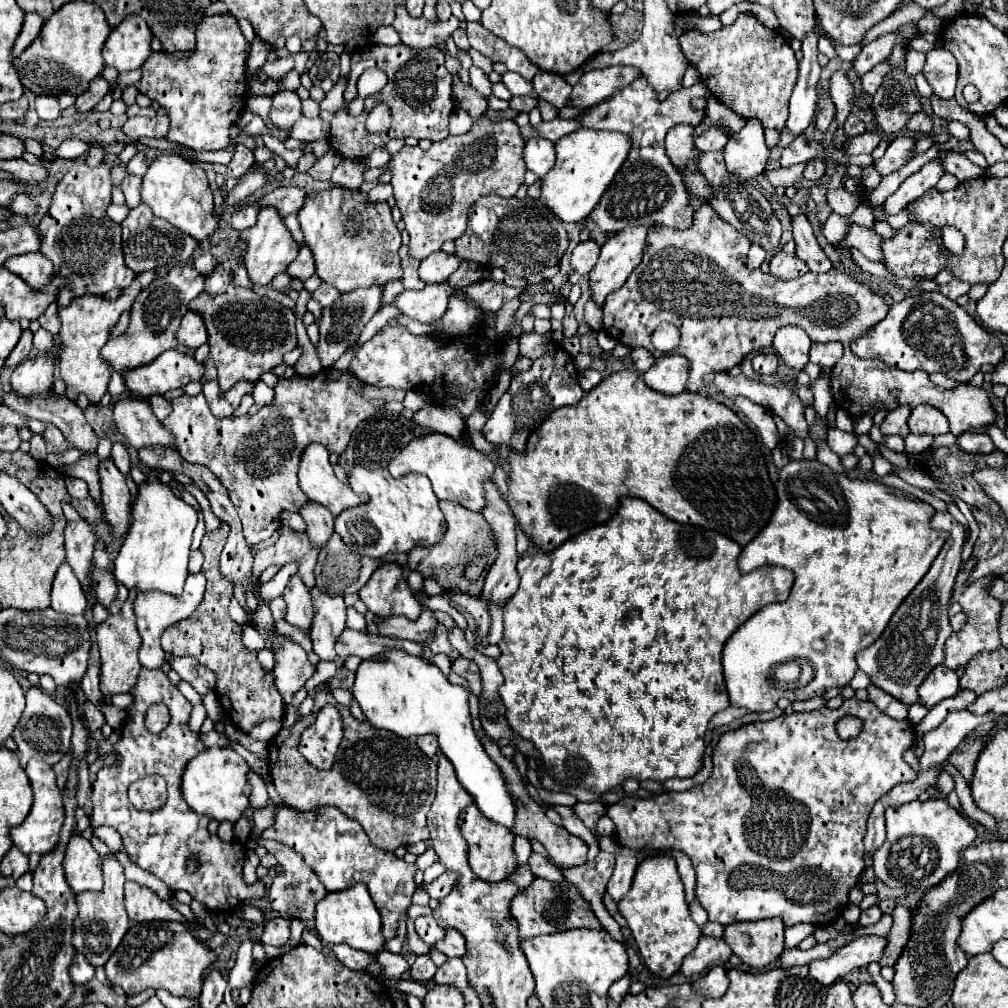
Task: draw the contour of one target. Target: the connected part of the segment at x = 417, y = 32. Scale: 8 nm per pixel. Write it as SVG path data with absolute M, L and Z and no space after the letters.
M397 5L393 27L399 31L401 41L405 45L425 49L436 46L437 41L446 41L449 35L459 28L459 23L460 21L453 15L448 21L440 23L431 23L425 17L411 19L411 15L407 15L407 7Z

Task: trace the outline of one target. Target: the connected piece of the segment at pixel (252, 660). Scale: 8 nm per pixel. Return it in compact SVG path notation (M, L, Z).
M221 523L217 531L211 531L203 537L201 553L205 557L205 563L201 573L207 577L205 597L187 619L179 621L175 627L169 627L163 633L161 645L165 651L171 651L173 655L189 655L195 657L199 663L207 665L207 669L211 669L217 677L215 691L217 691L219 705L225 709L223 715L233 725L237 725L237 729L249 733L255 725L263 723L265 719L283 717L283 697L275 687L273 673L267 673L259 663L257 653L249 651L241 643L239 625L229 617L227 609L233 597L233 585L227 583L227 579L219 573L219 555L225 547L227 535L229 535L229 527L227 523Z

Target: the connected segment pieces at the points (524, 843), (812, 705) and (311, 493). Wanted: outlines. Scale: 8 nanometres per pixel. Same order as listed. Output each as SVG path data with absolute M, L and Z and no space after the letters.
M515 837L515 845L513 845L513 849L515 849L515 853L517 853L519 863L525 863L525 861L529 859L529 855L533 853L533 849L531 849L531 841L525 839L525 837Z
M813 697L811 699L792 703L793 710L801 713L821 709L823 705L825 705L825 699L823 699L823 697Z
M311 443L303 449L299 461L299 487L311 501L325 505L333 517L367 501L367 495L357 495L335 477L329 453L321 443Z

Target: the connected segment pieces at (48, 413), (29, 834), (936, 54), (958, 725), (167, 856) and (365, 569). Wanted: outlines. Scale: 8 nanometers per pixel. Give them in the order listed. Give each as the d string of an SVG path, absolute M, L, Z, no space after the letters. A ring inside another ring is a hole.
M13 391L5 393L1 399L7 407L11 407L31 419L39 419L43 423L53 423L65 435L65 439L81 453L97 451L99 437L87 423L81 407L77 407L71 399L59 397L59 395L55 395L49 401L41 399L41 397L23 399L19 395L13 395Z
M31 759L31 763L27 763L27 767L25 767L25 773L27 773L31 787L33 787L33 807L31 807L29 815L25 817L25 821L11 829L11 839L13 839L13 845L19 847L25 855L29 855L29 853L43 855L43 853L49 853L55 849L57 839L59 839L59 831L63 827L65 813L63 813L61 791L55 783L55 773L53 773L51 765L47 765L39 759Z
M935 47L927 53L923 75L931 85L933 93L941 99L951 99L955 95L957 83L957 61L943 47Z
M955 711L951 713L937 729L929 731L923 737L925 743L925 753L919 759L921 763L921 773L929 771L931 767L941 765L949 753L979 725L991 723L995 719L1001 719L1003 715L997 713L985 713L985 715L975 715L971 711Z
M143 667L137 685L133 689L133 695L135 695L135 707L127 713L127 723L121 731L121 739L114 745L108 740L98 742L98 759L104 758L110 752L119 752L121 763L117 767L101 769L97 773L97 779L93 781L91 827L95 825L113 827L121 835L123 847L137 867L157 875L163 883L167 883L171 891L177 889L187 891L195 901L199 901L211 911L231 911L243 901L253 901L261 897L265 893L263 881L257 881L255 885L247 885L243 881L243 873L241 873L245 861L243 845L235 841L227 843L217 835L211 835L207 831L209 817L193 811L179 793L183 767L187 765L189 759L205 751L205 745L199 741L199 735L191 733L187 727L187 719L193 709L191 703L181 695L177 685L169 681L163 669ZM151 703L163 703L171 711L169 725L157 735L147 731L143 723L145 711ZM155 745L163 745L163 751ZM149 773L163 773L167 781L167 802L156 811L147 811L147 813L135 811L127 799L127 787L131 781L141 779ZM191 853L199 855L199 869L195 873L187 873L185 869L185 861Z
M333 533L327 545L319 551L315 565L317 587L327 595L357 593L377 565L379 561L357 555L339 539L337 533Z

